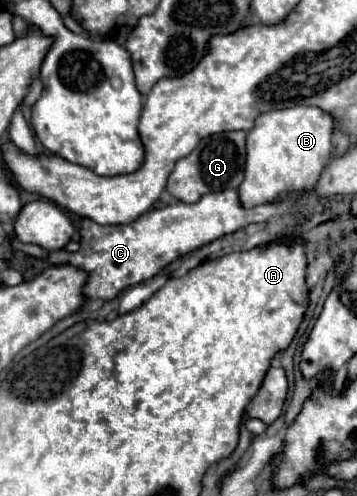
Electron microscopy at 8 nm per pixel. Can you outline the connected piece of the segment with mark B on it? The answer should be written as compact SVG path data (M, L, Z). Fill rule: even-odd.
M296 104L294 108L270 110L260 114L246 138L246 170L244 182L238 188L242 206L250 208L284 198L288 194L312 190L330 158L332 132L332 116L318 106Z

